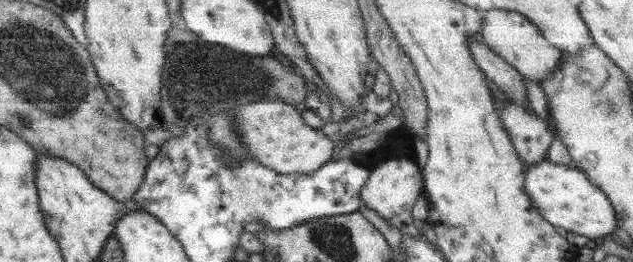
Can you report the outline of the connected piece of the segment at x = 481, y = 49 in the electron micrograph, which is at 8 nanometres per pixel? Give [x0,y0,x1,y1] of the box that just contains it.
[469,40,530,107]

